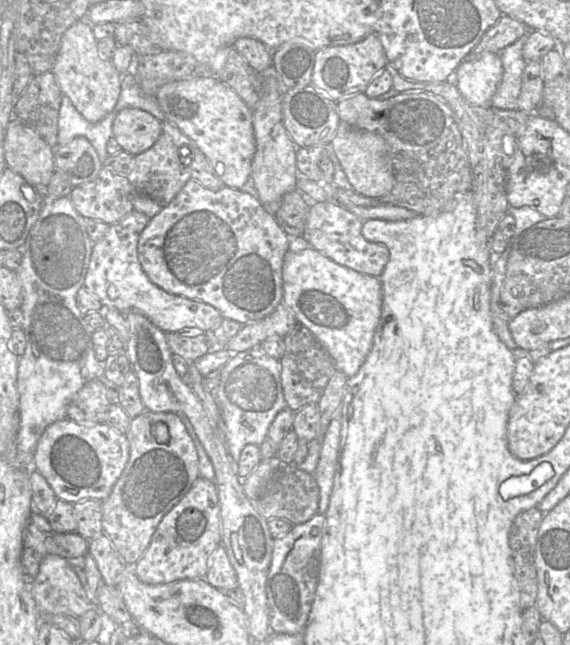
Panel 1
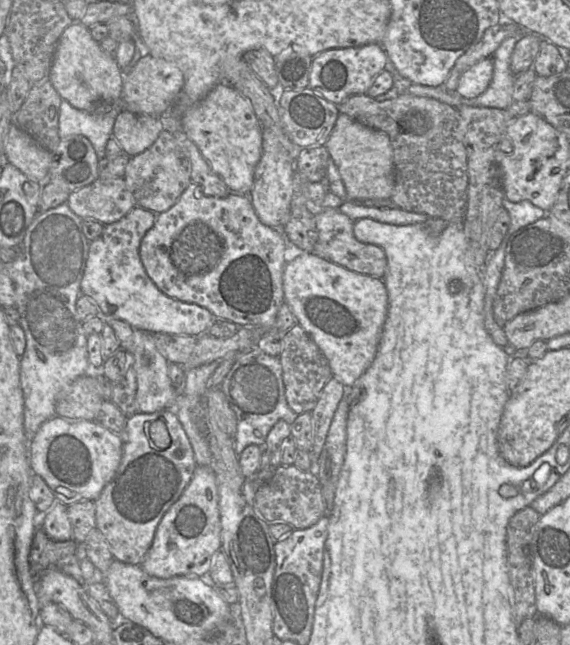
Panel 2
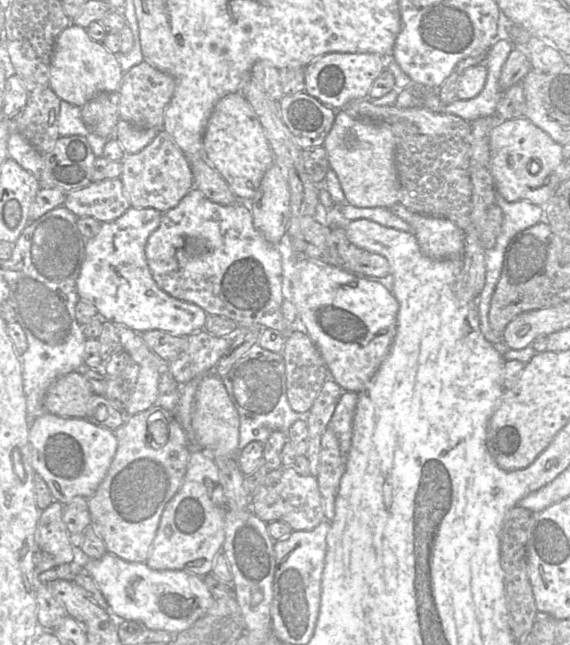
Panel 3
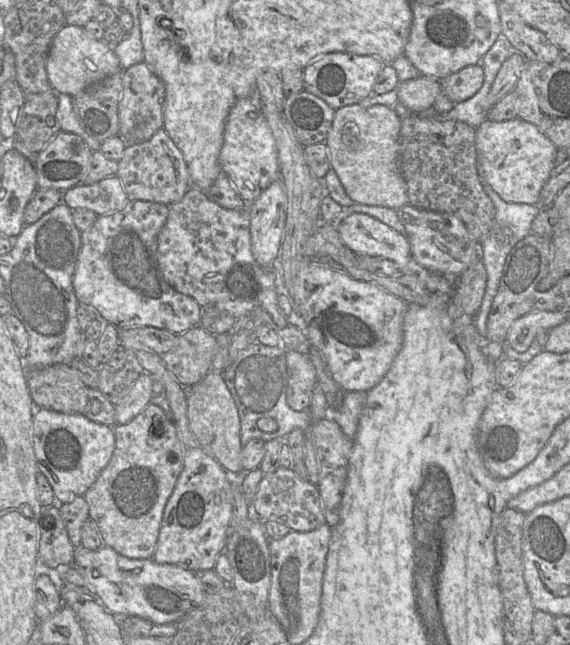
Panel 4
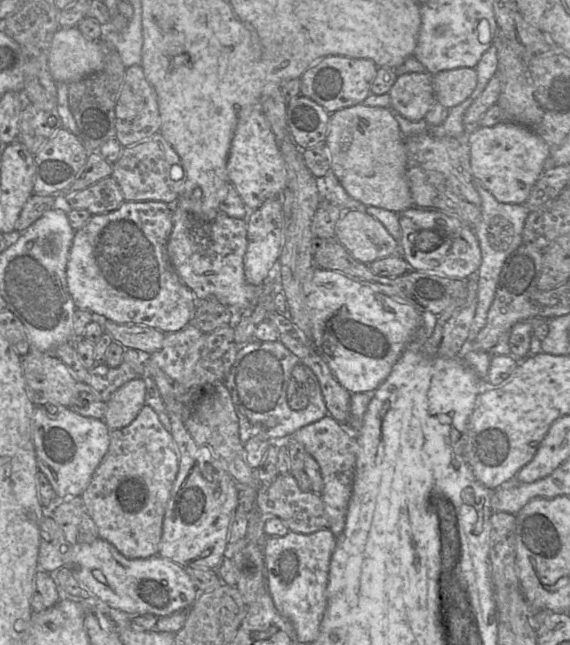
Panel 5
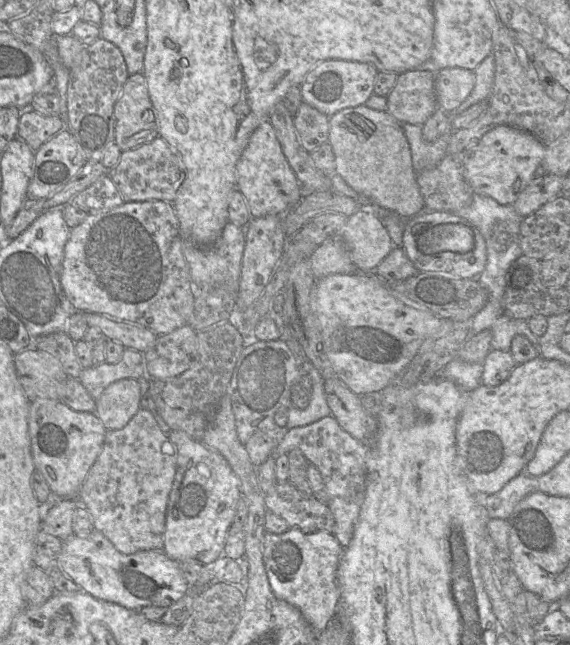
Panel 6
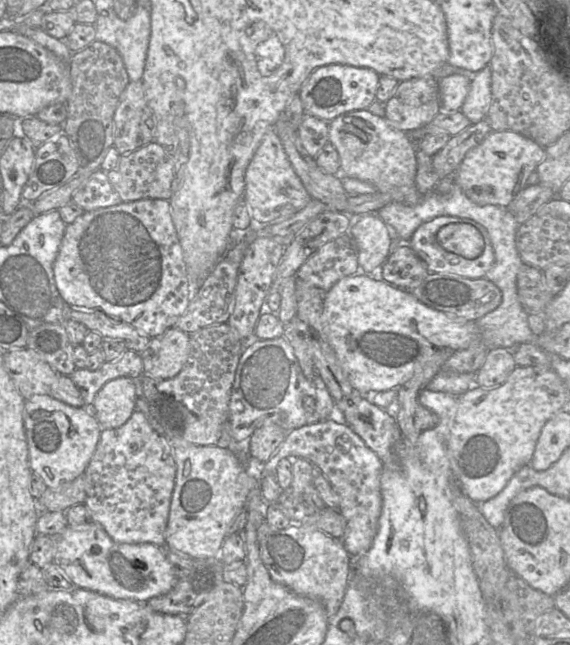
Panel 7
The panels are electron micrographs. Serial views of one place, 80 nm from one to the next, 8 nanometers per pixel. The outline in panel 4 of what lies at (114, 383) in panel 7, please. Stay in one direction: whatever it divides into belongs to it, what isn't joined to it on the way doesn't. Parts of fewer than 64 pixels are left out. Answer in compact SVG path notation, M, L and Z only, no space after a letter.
M143 372L121 402L115 405L116 424L130 422L151 403L154 378Z

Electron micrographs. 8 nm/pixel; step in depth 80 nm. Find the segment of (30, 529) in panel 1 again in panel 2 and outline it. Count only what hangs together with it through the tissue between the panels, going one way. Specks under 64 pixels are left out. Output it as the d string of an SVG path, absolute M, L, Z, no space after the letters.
M39 526L34 534L29 554L29 573L33 583L39 583L47 571L57 569L79 584L85 585L80 560L75 556L77 548L78 543L75 540L52 540L42 526Z

